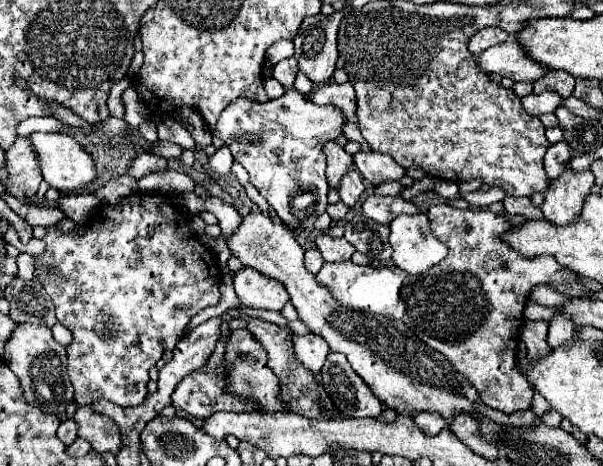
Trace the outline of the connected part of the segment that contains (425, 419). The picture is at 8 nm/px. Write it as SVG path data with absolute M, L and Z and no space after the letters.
M416 414L414 424L418 424L426 436L434 436L446 428L446 422L438 414Z

